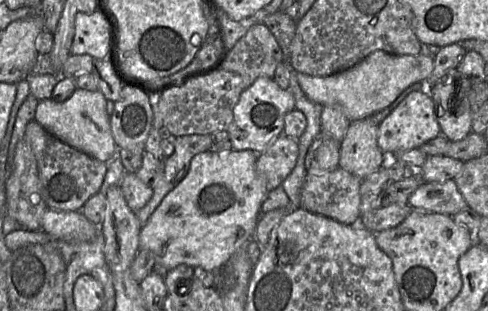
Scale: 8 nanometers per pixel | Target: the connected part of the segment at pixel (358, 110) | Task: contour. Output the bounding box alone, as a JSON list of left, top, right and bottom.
[296,50,434,121]

